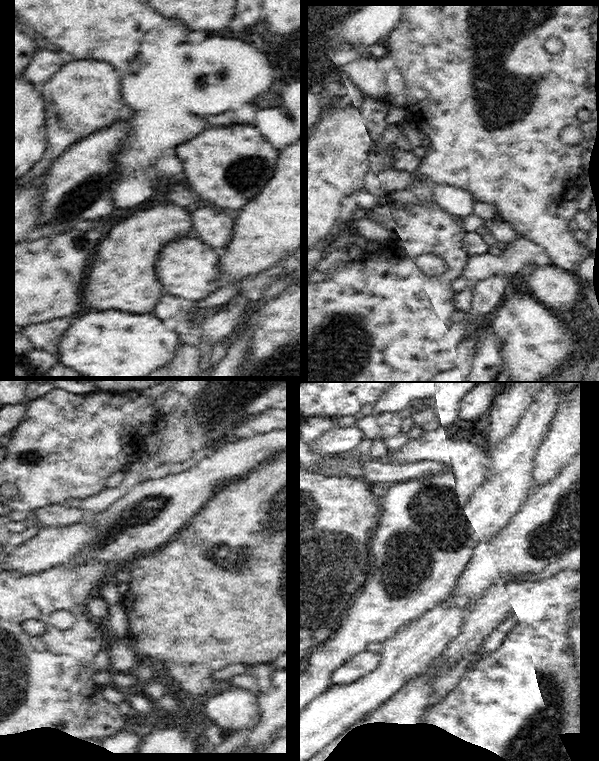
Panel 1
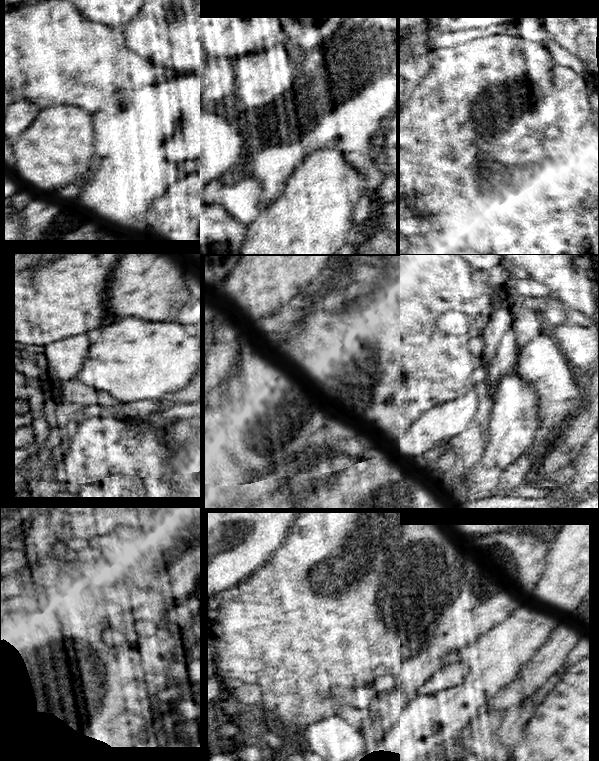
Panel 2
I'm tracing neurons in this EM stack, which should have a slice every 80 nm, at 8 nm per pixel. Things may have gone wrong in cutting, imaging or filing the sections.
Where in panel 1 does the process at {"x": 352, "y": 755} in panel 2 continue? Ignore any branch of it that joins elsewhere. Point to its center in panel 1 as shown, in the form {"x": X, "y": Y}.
{"x": 235, "y": 709}

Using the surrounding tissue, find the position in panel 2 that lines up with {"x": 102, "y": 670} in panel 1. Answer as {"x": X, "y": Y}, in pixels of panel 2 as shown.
{"x": 182, "y": 678}

